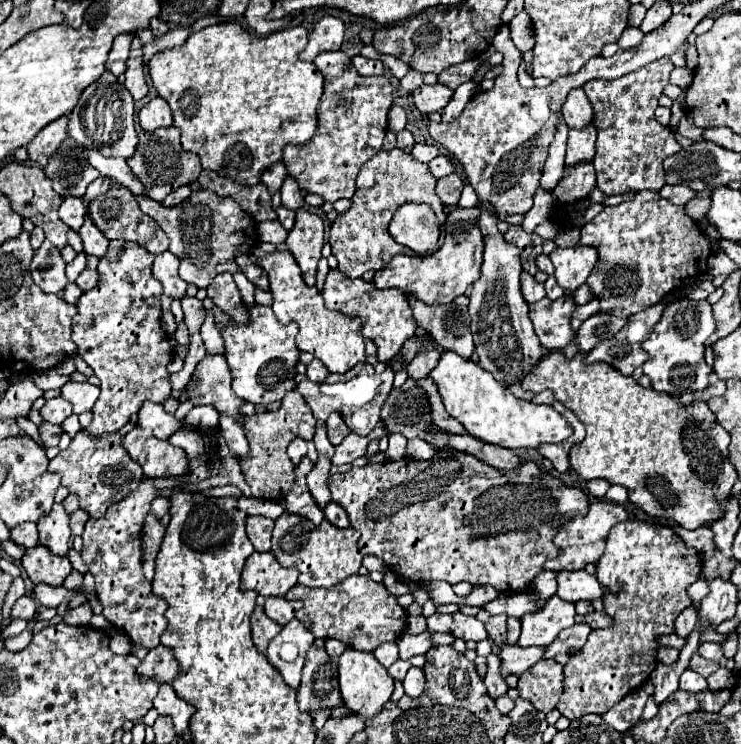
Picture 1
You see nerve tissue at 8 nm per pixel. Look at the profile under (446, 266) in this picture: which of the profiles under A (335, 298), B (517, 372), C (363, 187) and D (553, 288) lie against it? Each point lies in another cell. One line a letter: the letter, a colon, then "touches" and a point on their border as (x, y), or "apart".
A: touches (390, 288)
B: touches (483, 243)
C: touches (385, 265)
D: apart

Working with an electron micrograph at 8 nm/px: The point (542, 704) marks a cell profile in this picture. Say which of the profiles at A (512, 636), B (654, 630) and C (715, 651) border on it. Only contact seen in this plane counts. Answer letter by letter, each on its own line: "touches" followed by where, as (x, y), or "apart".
A: apart
B: touches (562, 686)
C: apart

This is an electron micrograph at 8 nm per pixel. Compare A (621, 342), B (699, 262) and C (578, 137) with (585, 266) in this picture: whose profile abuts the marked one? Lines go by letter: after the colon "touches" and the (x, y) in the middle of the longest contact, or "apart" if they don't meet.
A: apart
B: touches (596, 258)
C: apart

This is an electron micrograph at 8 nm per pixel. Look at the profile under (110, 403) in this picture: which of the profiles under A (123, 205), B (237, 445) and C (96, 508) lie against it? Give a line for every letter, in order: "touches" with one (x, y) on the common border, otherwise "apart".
A: touches (136, 243)
B: apart
C: touches (99, 436)

